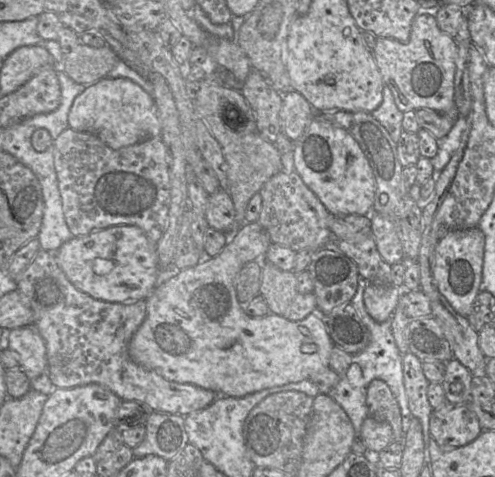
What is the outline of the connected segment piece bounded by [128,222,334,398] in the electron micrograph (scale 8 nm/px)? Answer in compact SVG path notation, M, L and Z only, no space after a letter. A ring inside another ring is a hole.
M258 222L243 223L231 235L230 240L218 255L214 257L204 257L197 265L181 271L176 271L170 279L165 281L159 287L155 287L145 299L147 316L129 343L128 353L131 359L144 368L156 372L168 381L181 384L192 384L203 389L211 390L218 396L229 396L235 398L244 397L248 394L267 388L306 380L309 379L312 374L330 367L329 359L334 343L328 333L327 325L324 318L322 318L323 314L321 311L316 309L307 317L299 321L291 321L284 316L273 314L271 312L263 317L252 317L245 313L244 306L242 306L237 299L235 285L236 278L240 270L246 263L264 258L270 243L272 242L268 233Z

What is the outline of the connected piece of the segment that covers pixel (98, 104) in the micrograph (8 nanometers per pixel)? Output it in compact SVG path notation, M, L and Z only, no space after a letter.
M105 77L87 87L72 103L69 128L93 133L108 147L117 150L145 138L161 137L161 125L154 98L127 78Z

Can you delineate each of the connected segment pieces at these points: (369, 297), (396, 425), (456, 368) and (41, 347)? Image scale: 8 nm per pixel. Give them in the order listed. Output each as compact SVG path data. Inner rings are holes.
M369 283L363 293L365 308L376 322L384 322L394 313L401 293L402 288L392 284Z
M373 379L367 388L366 404L369 416L379 421L387 421L393 431L393 442L405 444L402 432L401 413L397 400L389 386L380 379Z
M454 357L445 363L445 375L441 383L447 401L452 404L468 404L472 400L471 372Z
M34 327L6 331L4 347L18 354L20 367L30 380L47 371L46 345Z

